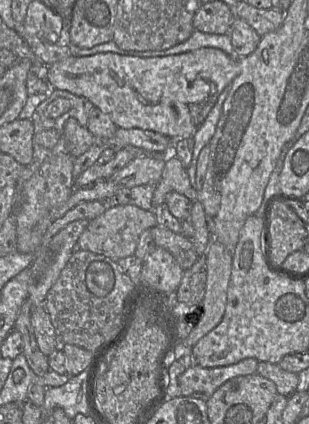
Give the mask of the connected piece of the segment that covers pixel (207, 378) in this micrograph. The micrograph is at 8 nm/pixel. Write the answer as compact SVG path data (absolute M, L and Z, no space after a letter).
M193 357L192 365L188 369L186 369L178 378L179 387L181 389L181 396L193 397L193 398L201 399L206 402L214 394L214 392L228 380L238 376L245 376L245 375L257 373L258 363L259 361L254 358L246 358L236 364L232 364L228 366L204 368L199 364L197 364L196 362L194 362L194 357Z

